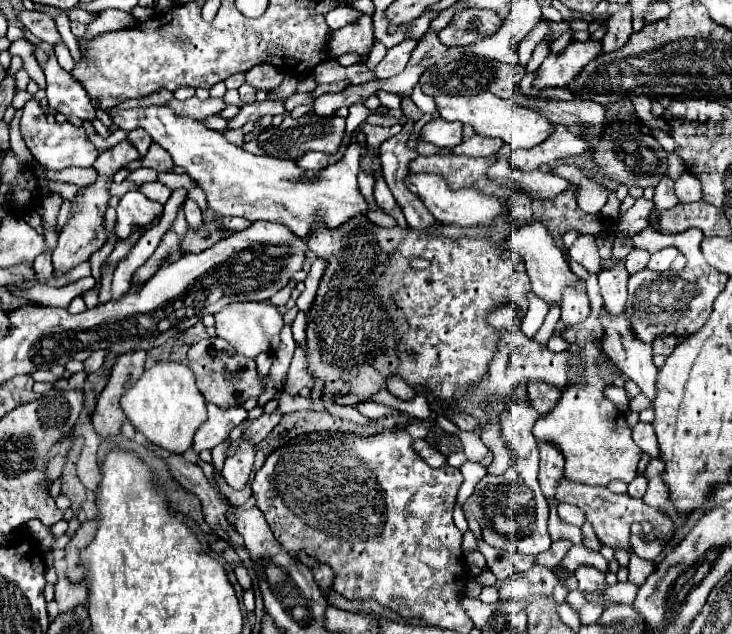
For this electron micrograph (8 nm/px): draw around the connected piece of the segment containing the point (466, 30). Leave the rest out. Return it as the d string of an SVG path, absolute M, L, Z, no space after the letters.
M465 10L465 18L453 18L439 36L443 44L473 44L487 36L493 36L503 24L493 10Z

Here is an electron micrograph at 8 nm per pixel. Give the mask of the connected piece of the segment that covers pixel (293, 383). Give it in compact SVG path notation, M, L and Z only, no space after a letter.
M297 348L295 356L293 356L293 362L291 362L291 368L289 368L289 382L285 384L285 392L299 394L299 390L305 388L305 386L313 388L313 376L307 370L305 350Z

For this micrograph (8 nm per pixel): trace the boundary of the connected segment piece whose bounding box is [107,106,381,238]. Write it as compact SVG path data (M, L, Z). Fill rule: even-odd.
M167 106L131 108L131 110L119 108L119 110L109 110L107 114L113 120L113 124L117 124L119 128L123 128L127 132L131 132L139 126L145 128L149 132L149 136L153 138L153 142L163 146L173 156L173 162L177 166L183 166L189 172L189 176L201 186L201 190L207 194L209 208L215 210L217 216L239 216L239 218L247 218L249 222L255 222L255 220L279 222L279 224L285 224L293 234L305 238L305 236L309 236L309 232L313 232L315 222L321 222L325 228L335 230L355 216L365 216L367 212L381 208L377 204L371 206L363 198L363 194L359 192L359 186L357 186L359 160L361 160L361 148L363 148L363 144L357 140L357 132L361 132L361 126L355 128L355 132L351 136L351 144L347 146L347 152L343 154L343 158L339 162L327 166L325 170L311 172L311 170L301 170L293 160L281 160L281 158L273 158L273 156L255 156L239 146L233 146L231 142L225 140L225 136L221 132L209 130L199 120L193 120L193 118L179 118Z

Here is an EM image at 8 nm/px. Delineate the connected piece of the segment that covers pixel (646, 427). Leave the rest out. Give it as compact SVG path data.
M639 422L639 424L633 428L633 440L635 440L635 444L637 444L643 452L647 452L651 458L659 456L657 438L655 438L655 432L653 432L651 424Z

